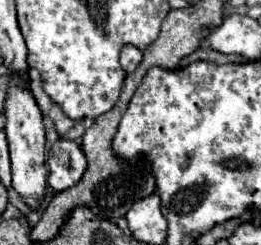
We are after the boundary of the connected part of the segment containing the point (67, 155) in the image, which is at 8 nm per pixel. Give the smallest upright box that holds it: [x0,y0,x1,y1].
[47,139,87,193]

